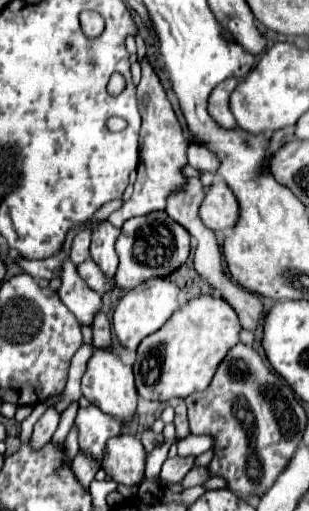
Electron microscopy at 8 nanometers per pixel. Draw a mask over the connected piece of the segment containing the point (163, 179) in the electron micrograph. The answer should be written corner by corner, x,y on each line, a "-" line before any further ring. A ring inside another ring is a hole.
147,60
141,62
143,76
141,84
137,86
137,102
139,102
139,114
141,114
141,134
139,134
139,166
137,166
137,180
135,190
129,202
125,202
117,212
109,216
109,222
117,228
123,226
129,218
145,216
155,210
165,210
169,194
175,190
181,190
185,186
185,176
181,170
187,166
187,138
183,136
181,124
167,100
167,94
149,66

